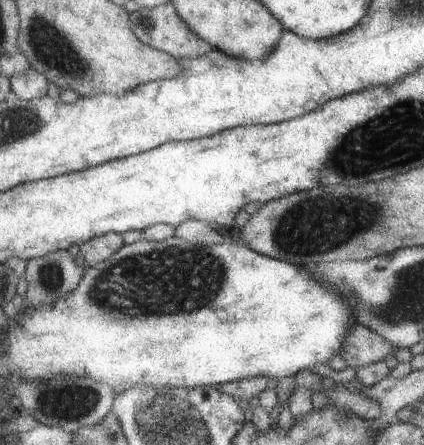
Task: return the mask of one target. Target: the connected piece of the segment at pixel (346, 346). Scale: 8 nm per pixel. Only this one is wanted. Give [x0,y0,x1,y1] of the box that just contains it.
[339,324,397,368]

